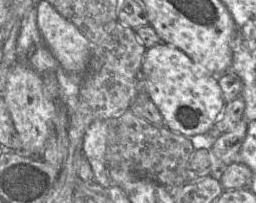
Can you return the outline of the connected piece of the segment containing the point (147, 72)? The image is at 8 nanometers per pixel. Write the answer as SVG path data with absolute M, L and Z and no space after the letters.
M163 41L147 49L141 69L147 82L147 94L160 110L165 126L189 138L211 132L226 104L218 75Z

